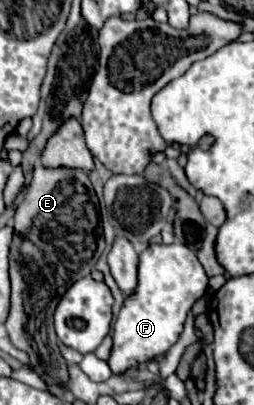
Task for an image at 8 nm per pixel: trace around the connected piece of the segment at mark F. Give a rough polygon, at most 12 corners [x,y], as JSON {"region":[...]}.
{"region":[[182,244],[140,252],[114,374],[164,354],[208,276]]}

